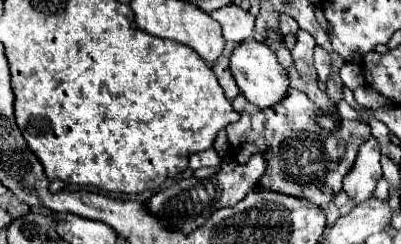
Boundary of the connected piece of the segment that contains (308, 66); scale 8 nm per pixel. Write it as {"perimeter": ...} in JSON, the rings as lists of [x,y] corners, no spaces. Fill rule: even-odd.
{"perimeter":[[[300,28],[296,34],[296,46],[292,50],[292,58],[294,58],[294,66],[300,72],[304,82],[312,82],[318,78],[318,72],[316,72],[314,62],[312,62],[314,46],[316,46],[316,40],[312,38],[312,34]]]}

